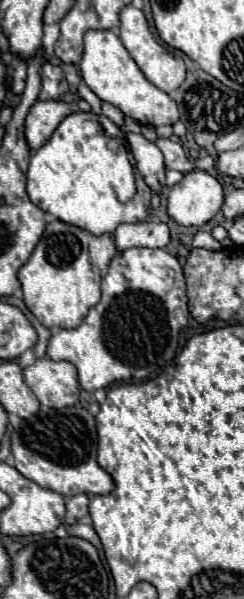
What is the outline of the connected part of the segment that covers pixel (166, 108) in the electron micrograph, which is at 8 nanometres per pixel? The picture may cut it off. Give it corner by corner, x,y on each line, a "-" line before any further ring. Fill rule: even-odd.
88,30
84,34
84,54
80,60
80,72
90,90
116,108
120,108
126,116
134,118
140,124
160,126
174,124
178,120
176,102
152,82
146,80
142,70
136,66
134,58
124,48
122,40
112,30

